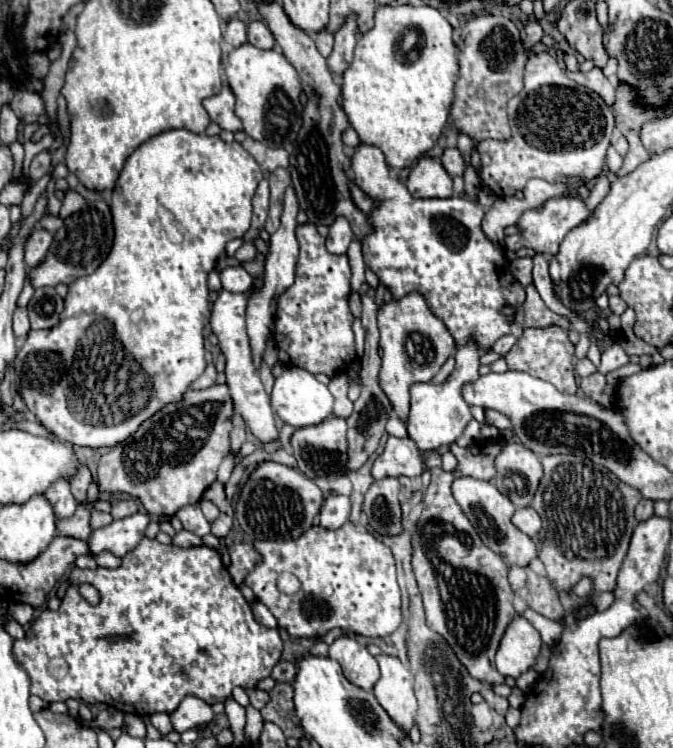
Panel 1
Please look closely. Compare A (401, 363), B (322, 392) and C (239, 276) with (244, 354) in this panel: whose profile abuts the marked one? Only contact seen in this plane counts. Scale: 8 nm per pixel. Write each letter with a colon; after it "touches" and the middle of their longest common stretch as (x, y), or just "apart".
A: apart
B: touches (272, 407)
C: touches (233, 292)

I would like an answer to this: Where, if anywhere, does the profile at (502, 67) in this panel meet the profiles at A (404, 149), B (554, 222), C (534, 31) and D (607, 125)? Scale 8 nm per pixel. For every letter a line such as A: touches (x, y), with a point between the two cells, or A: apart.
A: touches (455, 84)
B: apart
C: touches (523, 40)
D: touches (507, 104)

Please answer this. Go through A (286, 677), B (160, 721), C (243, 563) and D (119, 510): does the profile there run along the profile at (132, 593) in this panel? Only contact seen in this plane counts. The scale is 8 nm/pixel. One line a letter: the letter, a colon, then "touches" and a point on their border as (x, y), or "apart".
A: touches (273, 667)
B: touches (159, 711)
C: touches (231, 578)
D: apart

